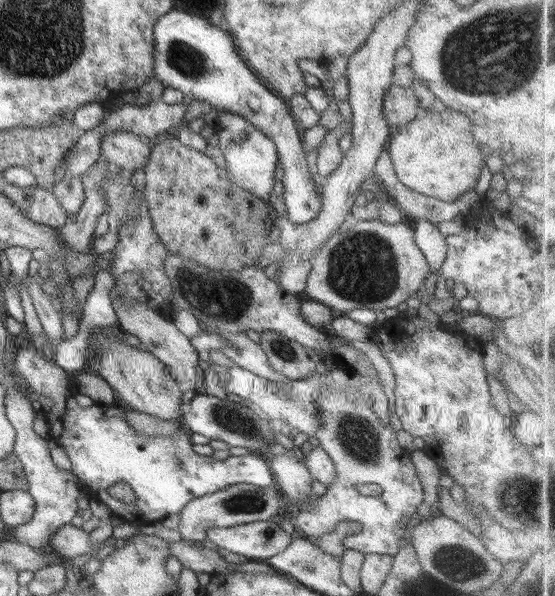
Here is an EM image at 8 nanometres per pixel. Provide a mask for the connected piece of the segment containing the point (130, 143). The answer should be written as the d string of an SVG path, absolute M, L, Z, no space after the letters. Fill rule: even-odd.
M114 132L104 136L100 155L101 160L133 173L147 166L150 149L142 137L128 132Z

